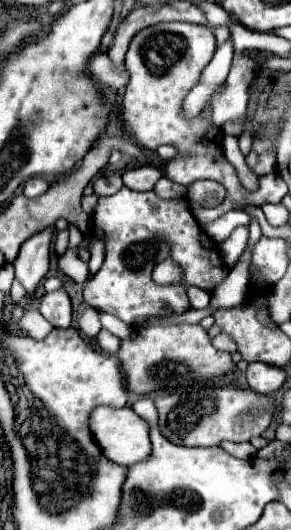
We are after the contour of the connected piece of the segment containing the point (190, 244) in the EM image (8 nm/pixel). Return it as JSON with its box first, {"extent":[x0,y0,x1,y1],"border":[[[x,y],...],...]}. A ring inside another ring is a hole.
{"extent":[83,187,231,323],"border":[[[123,187],[119,193],[109,195],[109,197],[99,197],[95,213],[93,213],[93,229],[91,235],[95,237],[103,237],[105,243],[105,261],[101,265],[101,269],[97,271],[97,275],[89,277],[83,289],[83,297],[87,301],[89,307],[97,309],[97,311],[105,311],[111,313],[115,317],[119,317],[125,323],[135,323],[137,317],[151,317],[161,313],[161,309],[167,305],[169,309],[173,309],[175,313],[183,313],[189,309],[189,299],[187,299],[187,287],[195,285],[199,289],[205,291],[213,291],[231,271],[221,255],[219,249],[215,247],[215,243],[203,233],[203,229],[199,227],[199,223],[193,217],[191,205],[187,197],[175,197],[175,199],[161,199],[155,191],[131,191],[127,187]],[[155,259],[175,259],[175,263],[183,269],[183,283],[181,285],[159,285],[153,281],[151,273],[155,267]]]}

